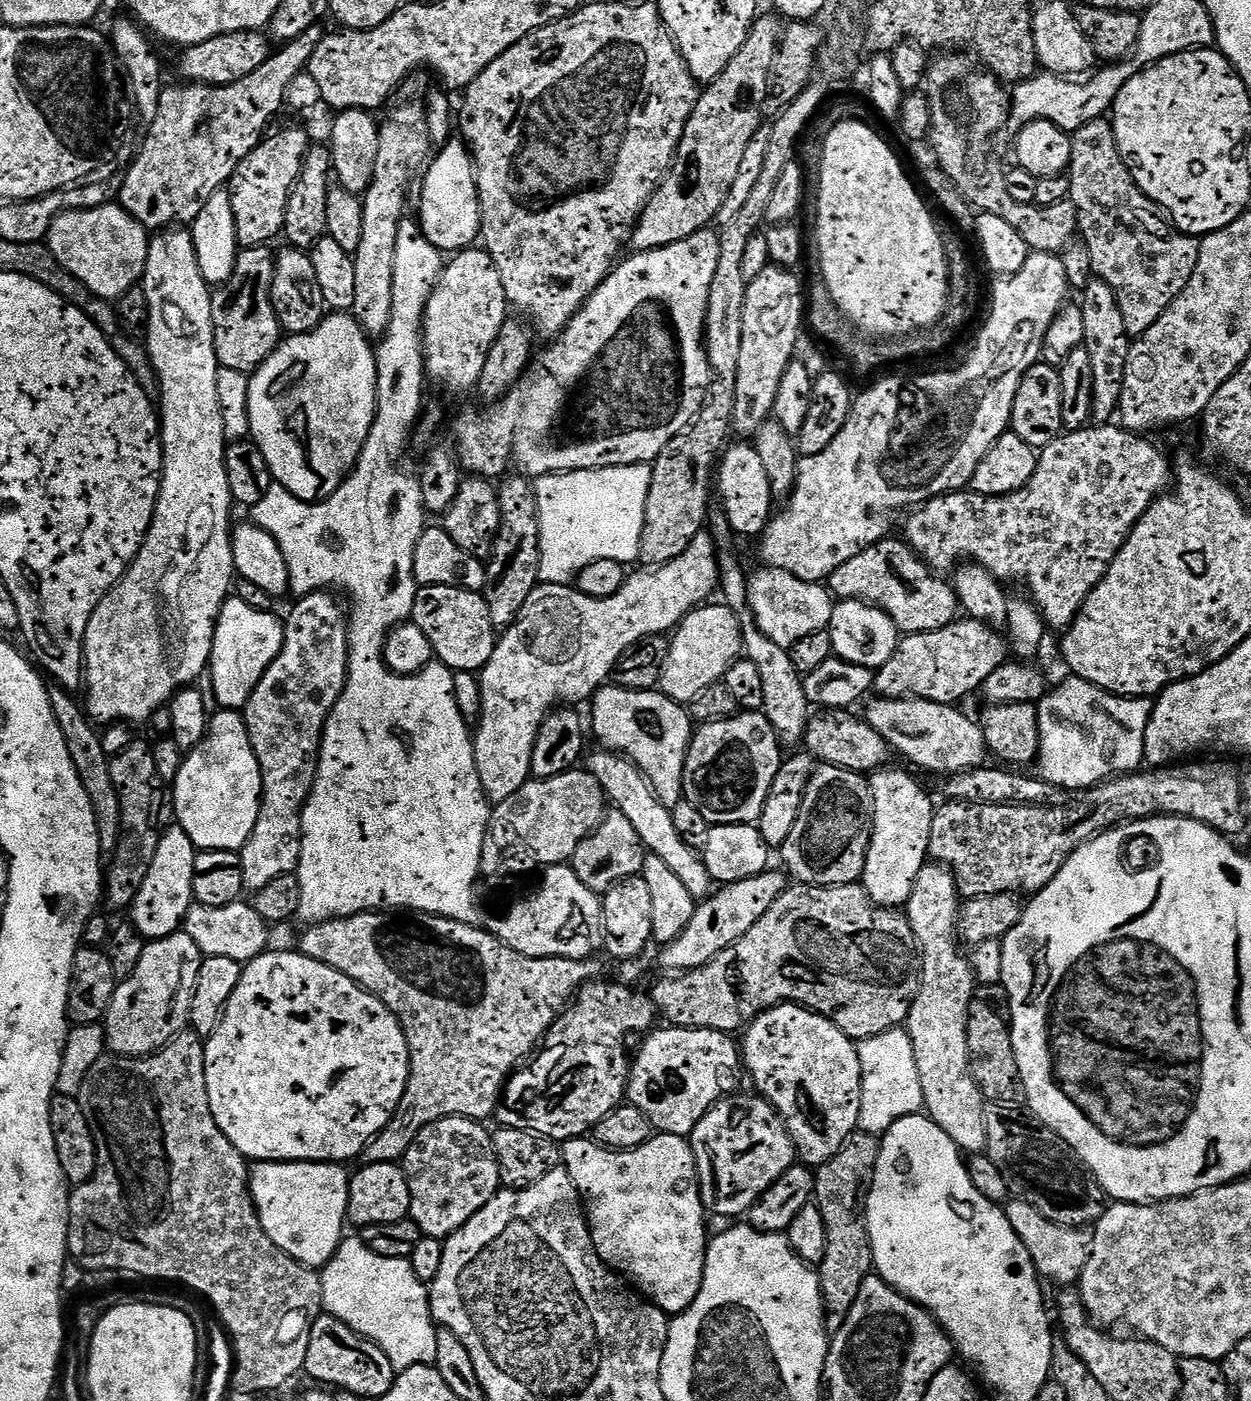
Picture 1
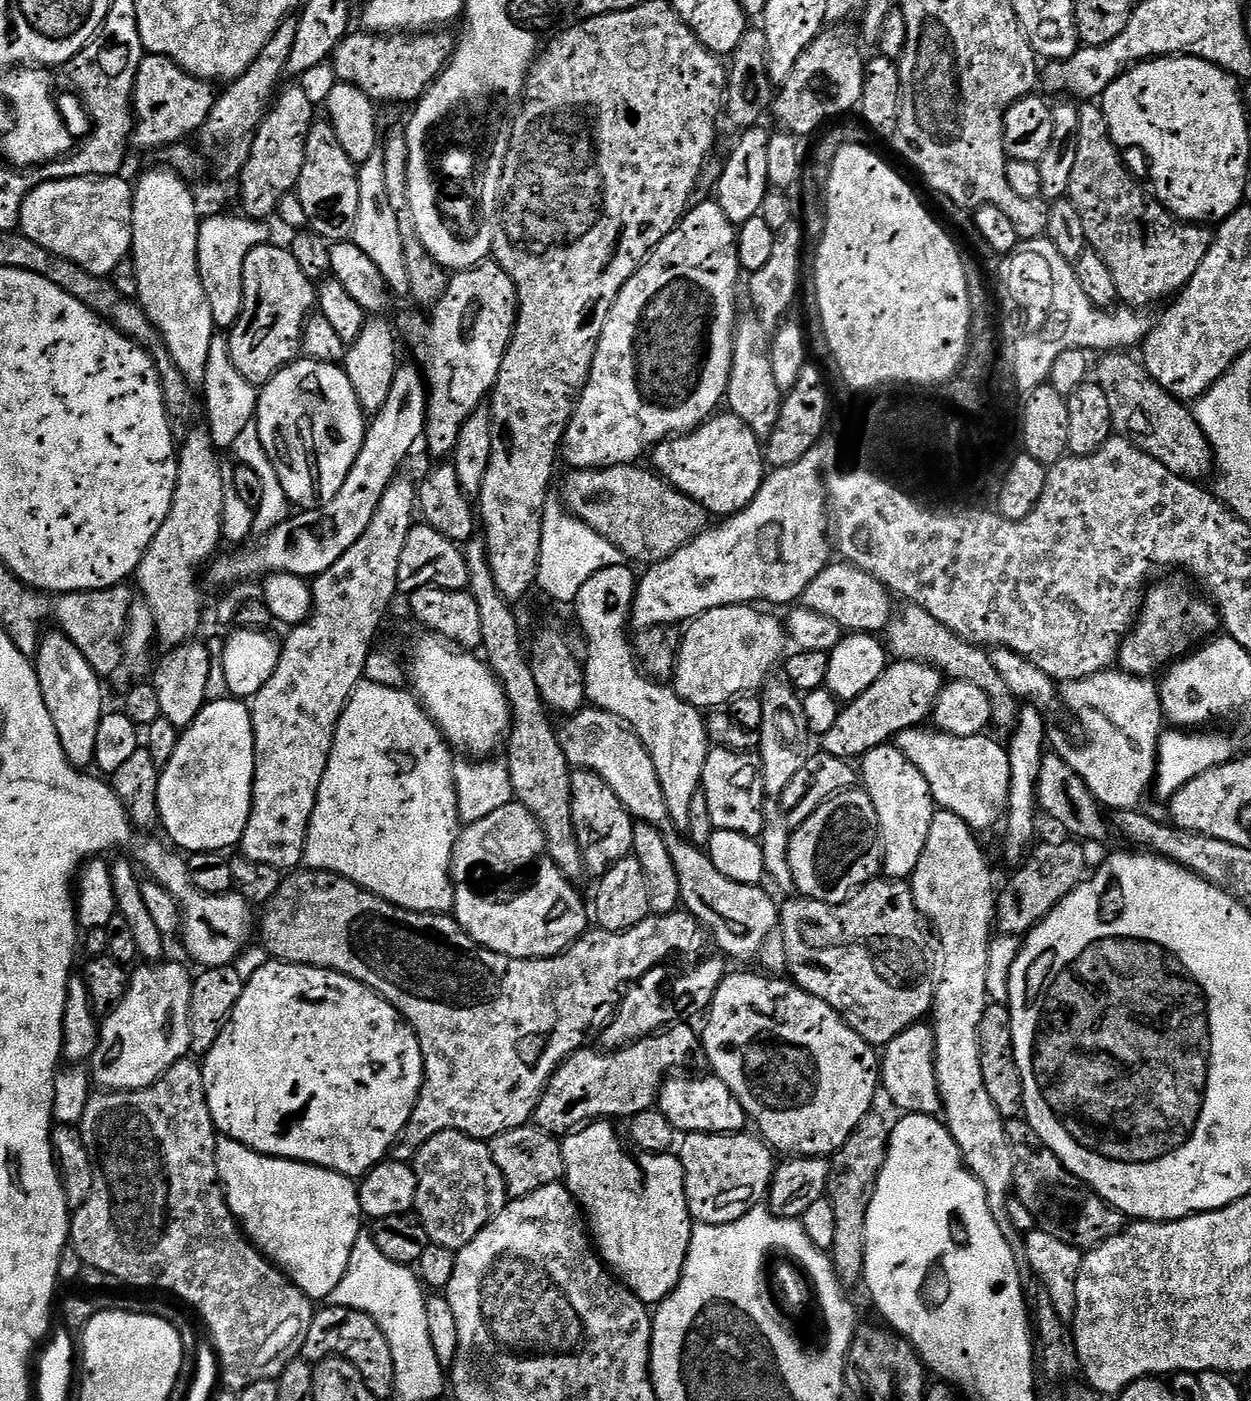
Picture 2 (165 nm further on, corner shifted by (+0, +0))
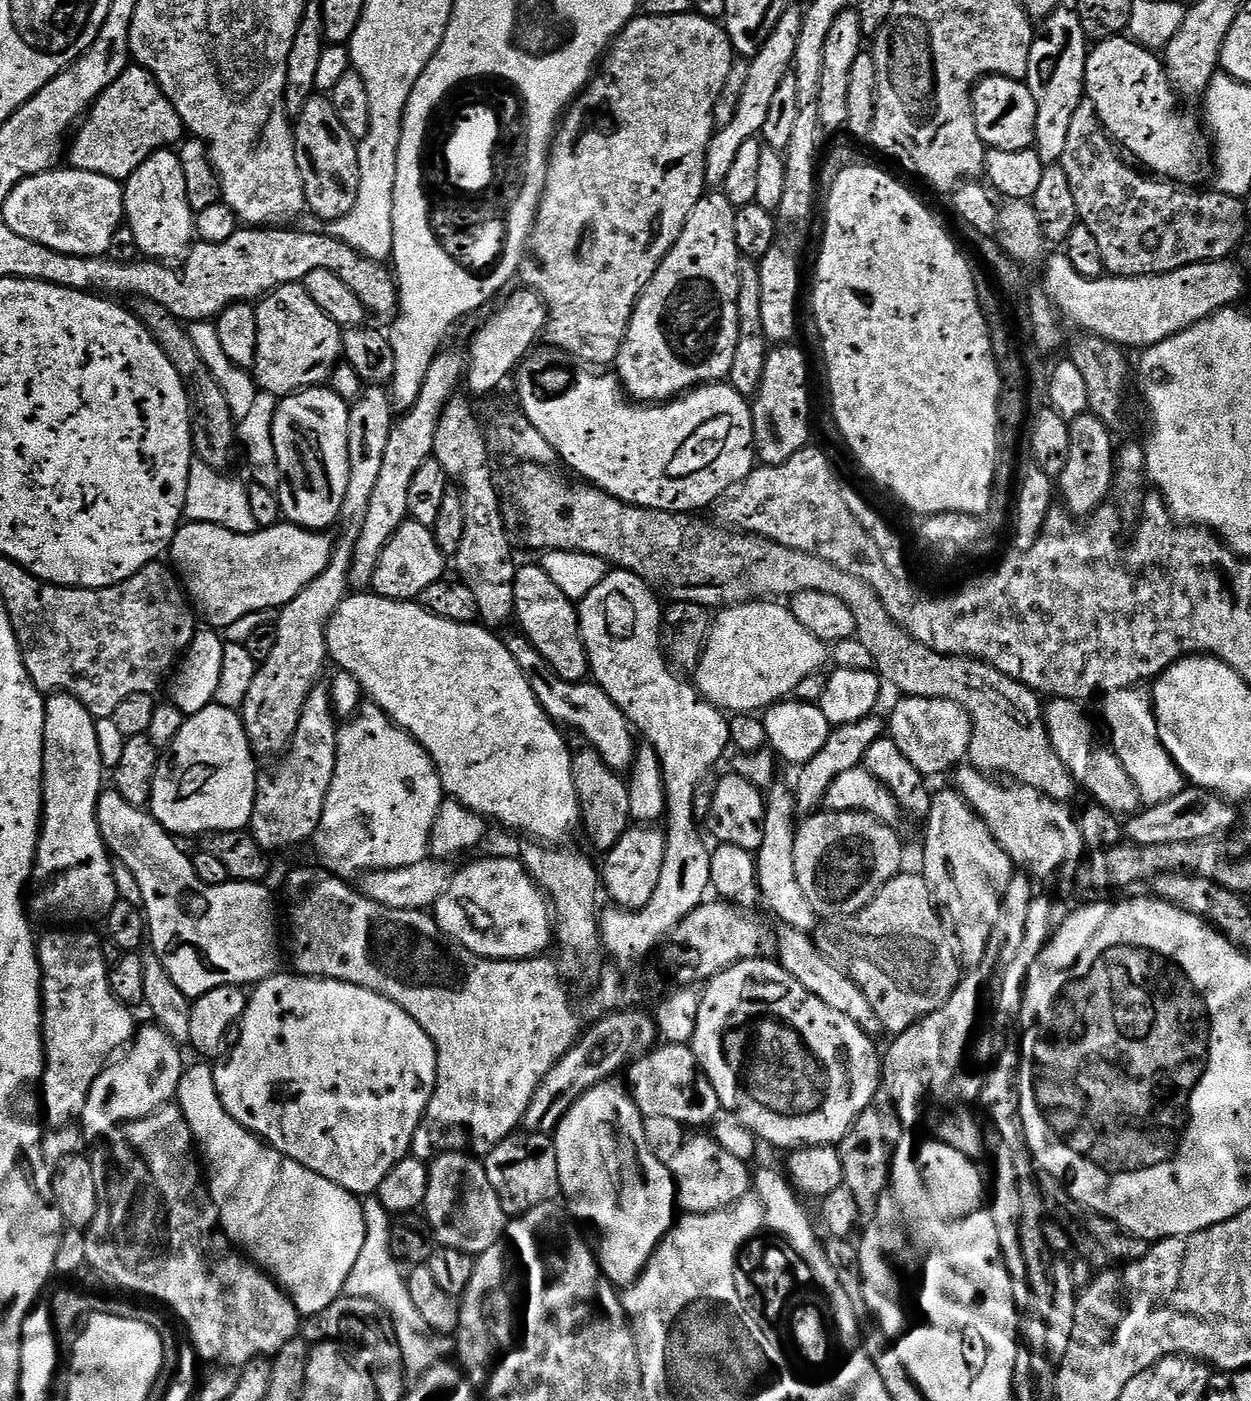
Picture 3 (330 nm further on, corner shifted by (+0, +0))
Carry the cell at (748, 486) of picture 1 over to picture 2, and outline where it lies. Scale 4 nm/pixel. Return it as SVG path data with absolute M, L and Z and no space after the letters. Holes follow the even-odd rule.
M713 415L705 420L699 428L681 435L679 438L669 438L664 443L656 445L650 459L653 464L651 467L677 492L683 492L691 500L698 501L703 508L708 509L709 513L716 515L717 512L717 517L727 518L736 515L747 504L752 503L764 481L766 461L758 437L737 416L720 415Z

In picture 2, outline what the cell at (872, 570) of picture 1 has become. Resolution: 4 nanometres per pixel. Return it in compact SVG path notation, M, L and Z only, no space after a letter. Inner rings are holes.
M847 562L839 563L827 564L818 574L818 578L814 578L810 586L806 586L802 597L803 607L830 618L848 634L883 633L894 615L894 596L889 585L874 578L865 568L858 568Z

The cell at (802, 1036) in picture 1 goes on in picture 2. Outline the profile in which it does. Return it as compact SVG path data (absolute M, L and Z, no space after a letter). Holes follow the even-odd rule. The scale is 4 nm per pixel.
M736 972L724 977L718 986L718 990L712 996L712 1005L708 1007L704 1028L702 1027L702 1052L708 1055L708 1064L711 1071L738 1098L742 1110L748 1115L749 1121L756 1124L755 1131L759 1133L765 1144L777 1153L788 1152L789 1157L814 1156L817 1158L831 1157L850 1138L850 1134L862 1122L867 1112L873 1111L872 1099L878 1092L878 1052L873 1045L867 1044L856 1031L842 1019L826 1002L811 996L809 992L803 992L791 979L771 980L768 976L755 976L752 972Z

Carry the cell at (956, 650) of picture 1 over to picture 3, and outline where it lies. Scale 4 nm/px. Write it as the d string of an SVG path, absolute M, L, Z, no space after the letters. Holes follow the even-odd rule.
M873 714L862 718L858 722L850 722L849 724L841 724L833 727L826 739L826 744L822 746L818 754L814 754L809 761L806 761L799 769L800 777L794 783L794 793L796 798L796 810L800 814L812 814L823 805L824 795L830 786L830 782L834 782L834 778L838 778L838 774L843 774L846 770L854 770L861 767L864 763L864 755L870 750L870 746L874 746L874 742L882 739L886 732L886 724L883 719L879 720L879 715Z

